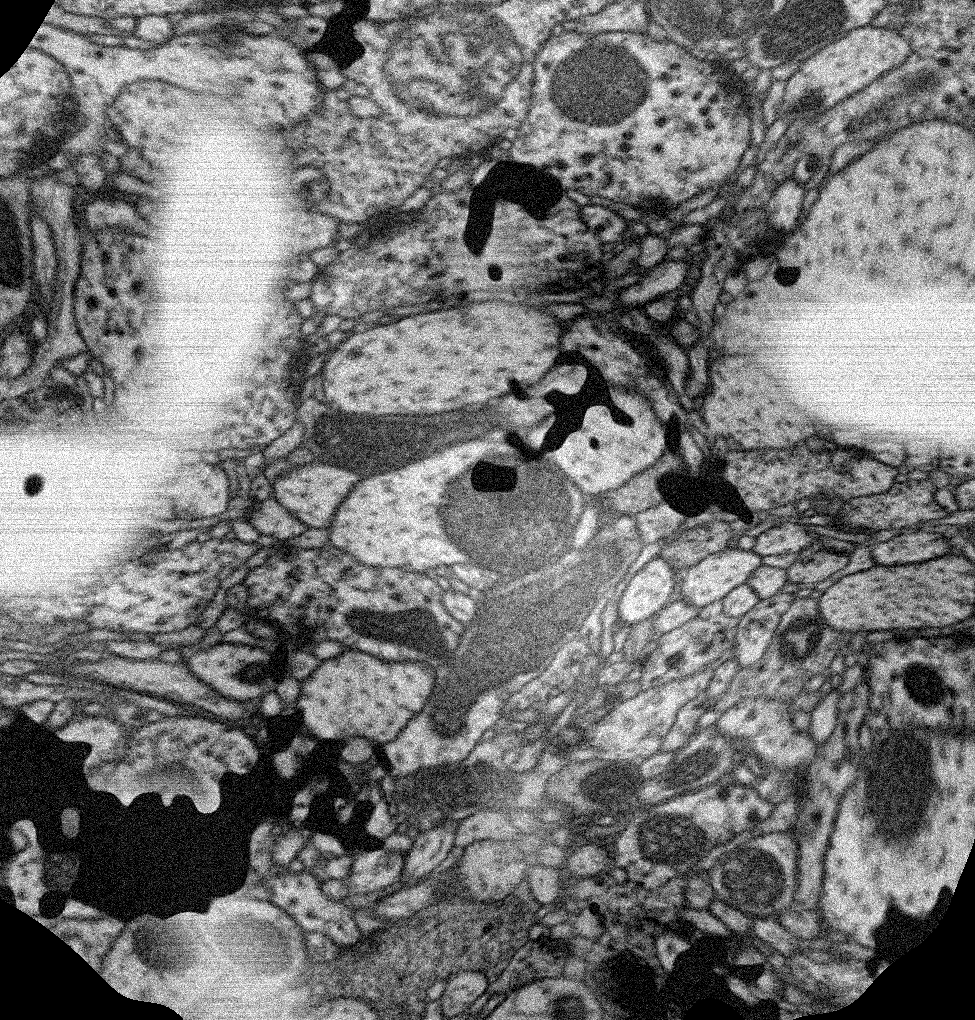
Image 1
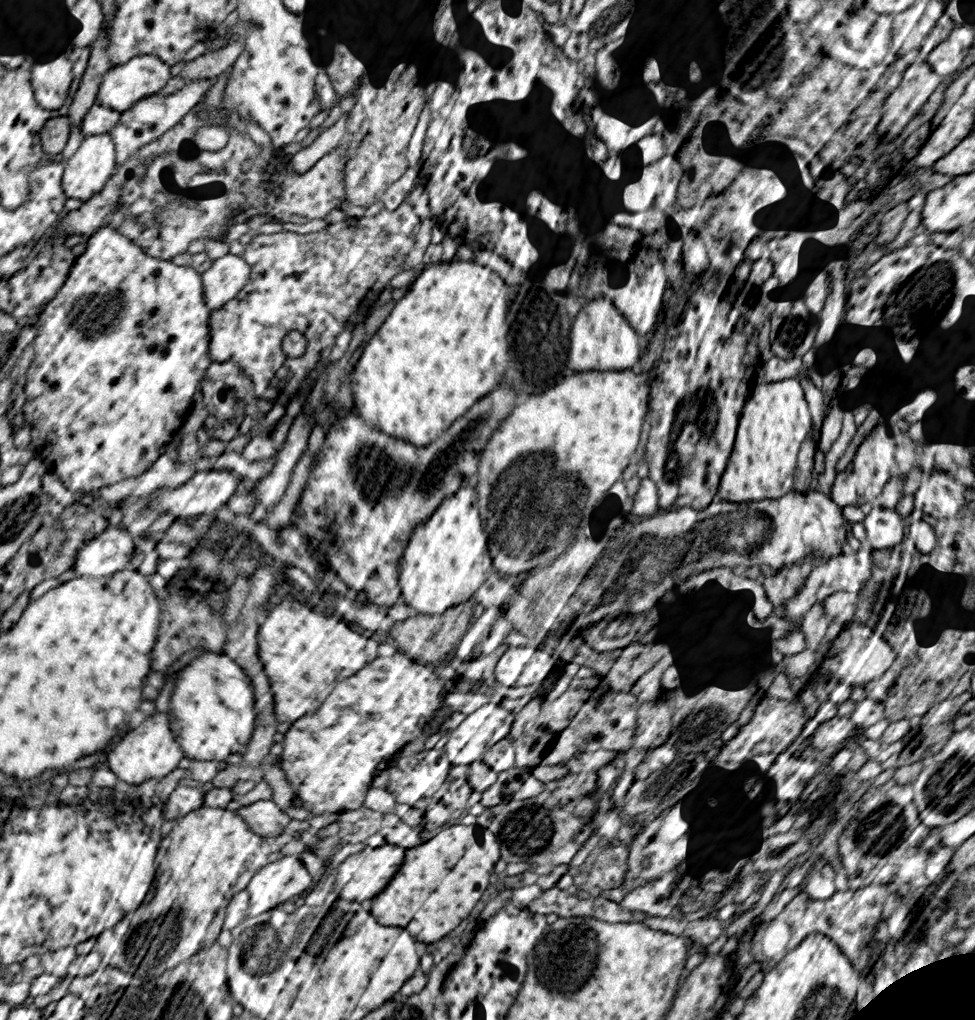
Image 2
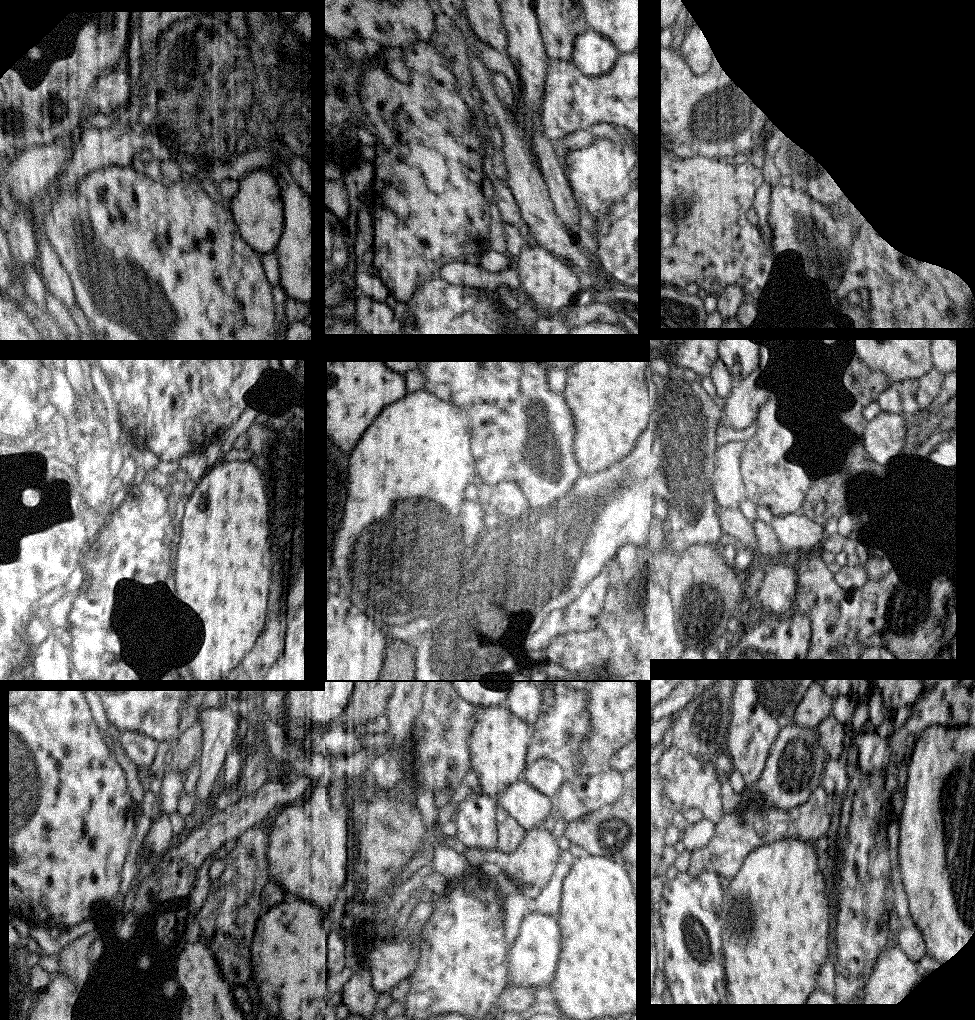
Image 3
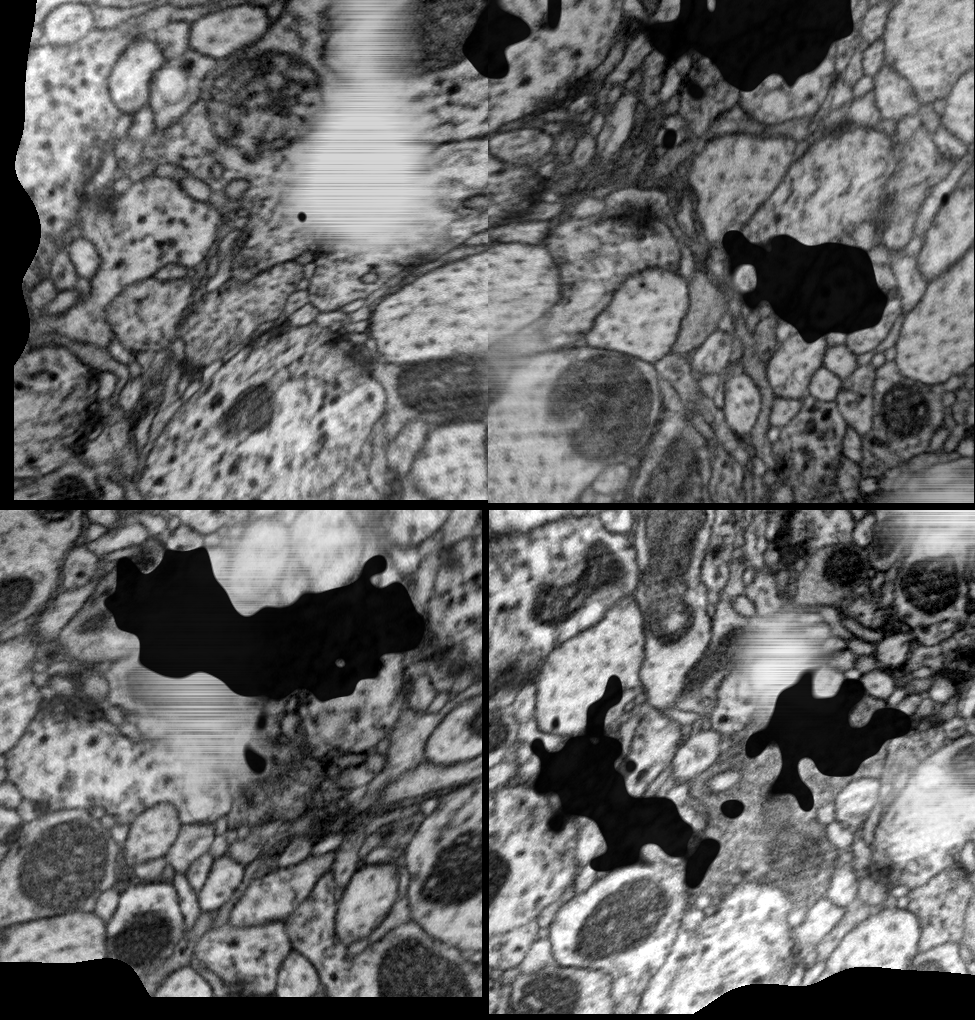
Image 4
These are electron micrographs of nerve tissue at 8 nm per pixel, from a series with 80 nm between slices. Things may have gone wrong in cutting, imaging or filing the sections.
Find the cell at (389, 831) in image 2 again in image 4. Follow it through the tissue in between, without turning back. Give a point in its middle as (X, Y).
(909, 285)

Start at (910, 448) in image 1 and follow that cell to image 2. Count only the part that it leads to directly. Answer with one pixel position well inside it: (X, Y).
(263, 816)

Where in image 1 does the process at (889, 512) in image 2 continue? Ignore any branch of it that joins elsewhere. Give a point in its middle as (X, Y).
(375, 870)

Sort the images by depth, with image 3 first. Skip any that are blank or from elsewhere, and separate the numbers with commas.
3, 1, 4, 2

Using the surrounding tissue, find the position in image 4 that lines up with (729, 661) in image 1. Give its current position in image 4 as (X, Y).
(850, 438)

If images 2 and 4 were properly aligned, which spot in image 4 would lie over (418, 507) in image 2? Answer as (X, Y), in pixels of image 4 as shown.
(609, 295)

